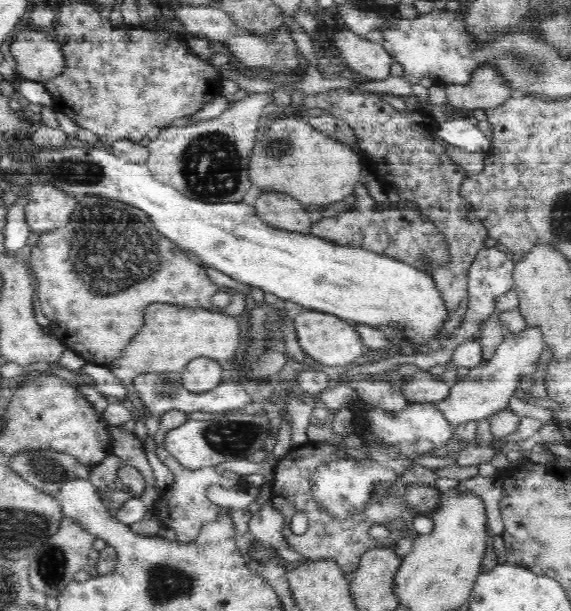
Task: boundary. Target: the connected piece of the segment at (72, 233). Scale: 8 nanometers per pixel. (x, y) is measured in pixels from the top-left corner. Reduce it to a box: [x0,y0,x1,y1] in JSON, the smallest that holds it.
[29,196,246,366]

